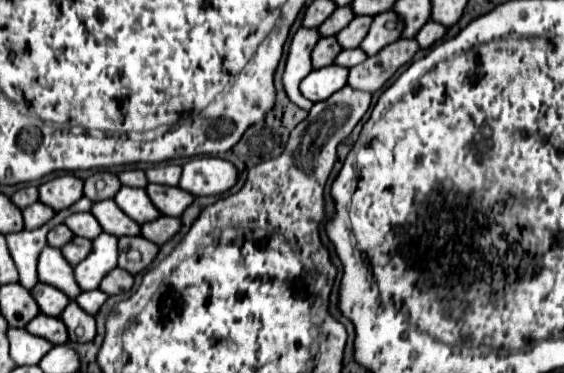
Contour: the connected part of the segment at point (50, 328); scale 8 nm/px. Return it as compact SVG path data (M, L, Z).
M38 314L34 320L30 320L26 330L34 336L50 340L52 344L64 344L68 340L64 322L60 318L52 318L52 316L46 316L46 314Z

